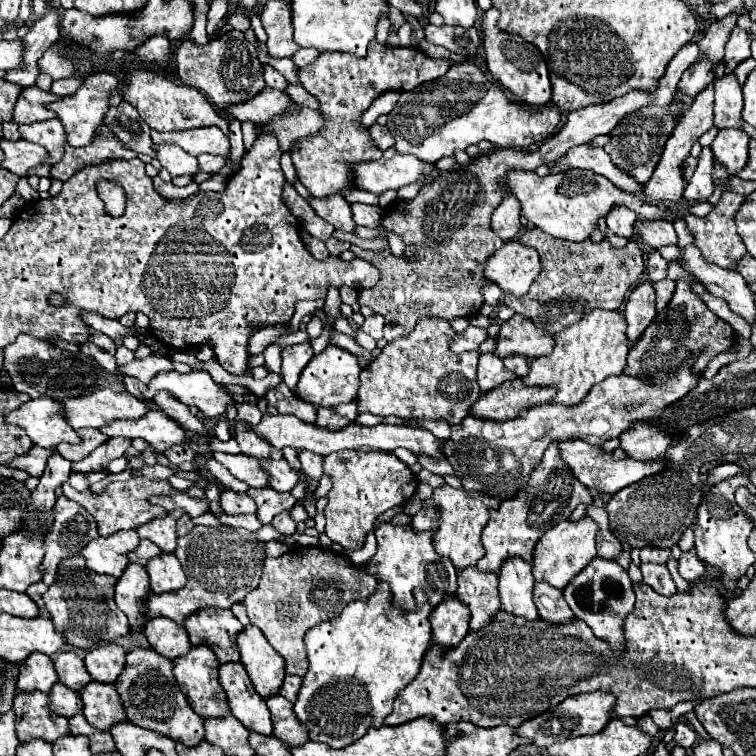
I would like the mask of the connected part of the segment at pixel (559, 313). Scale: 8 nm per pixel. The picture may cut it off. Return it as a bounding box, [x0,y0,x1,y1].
[504,229,644,335]

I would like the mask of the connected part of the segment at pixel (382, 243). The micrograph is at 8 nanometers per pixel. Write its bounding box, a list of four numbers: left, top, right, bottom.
[334,230,390,251]

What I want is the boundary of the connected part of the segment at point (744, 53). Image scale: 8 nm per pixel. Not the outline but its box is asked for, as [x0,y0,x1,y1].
[724,27,752,71]

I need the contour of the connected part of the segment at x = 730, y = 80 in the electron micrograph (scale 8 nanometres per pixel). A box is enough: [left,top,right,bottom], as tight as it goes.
[714,73,742,129]

